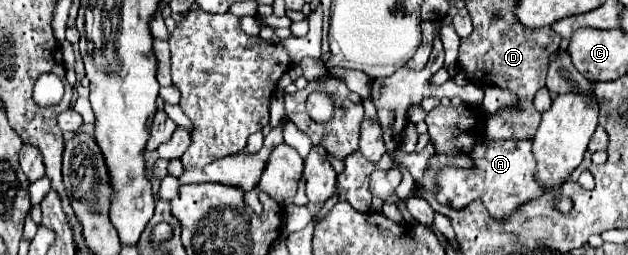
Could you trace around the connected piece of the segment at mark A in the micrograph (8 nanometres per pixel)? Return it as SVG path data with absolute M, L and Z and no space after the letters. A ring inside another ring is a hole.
M481 141L473 145L469 151L469 157L473 161L471 169L455 169L455 167L441 167L435 177L435 199L441 205L449 205L454 210L460 210L469 205L474 198L481 199L489 213L495 219L505 219L513 207L519 207L521 203L527 203L529 199L535 199L543 195L541 187L533 183L533 153L531 153L531 141Z

